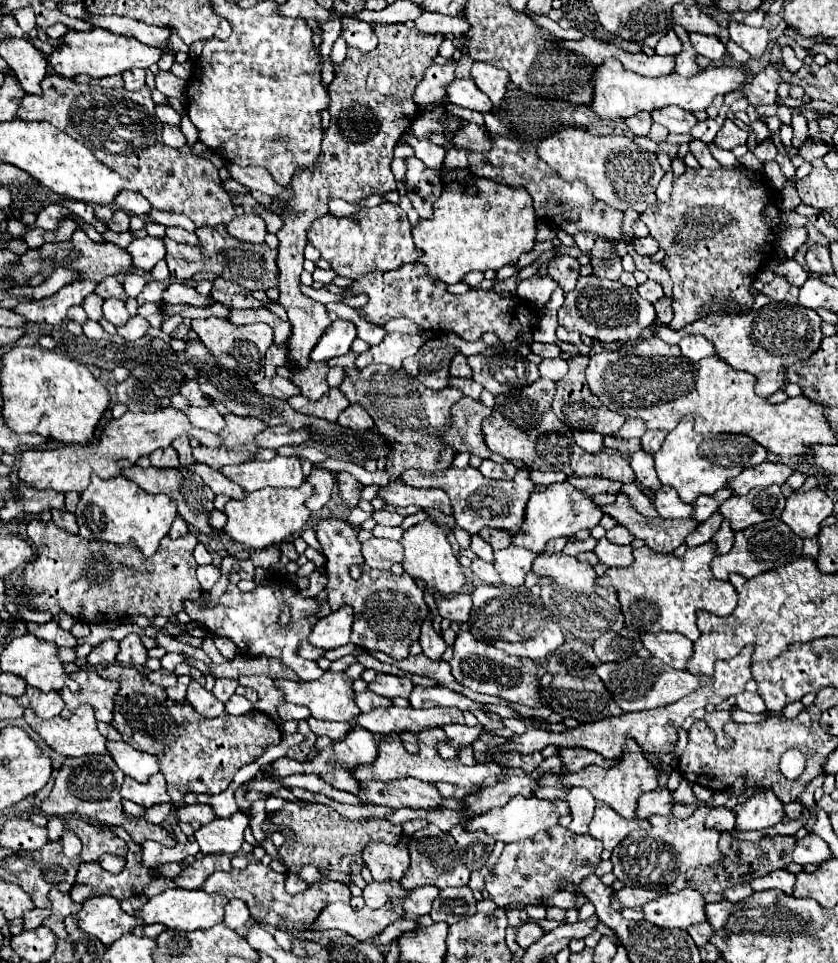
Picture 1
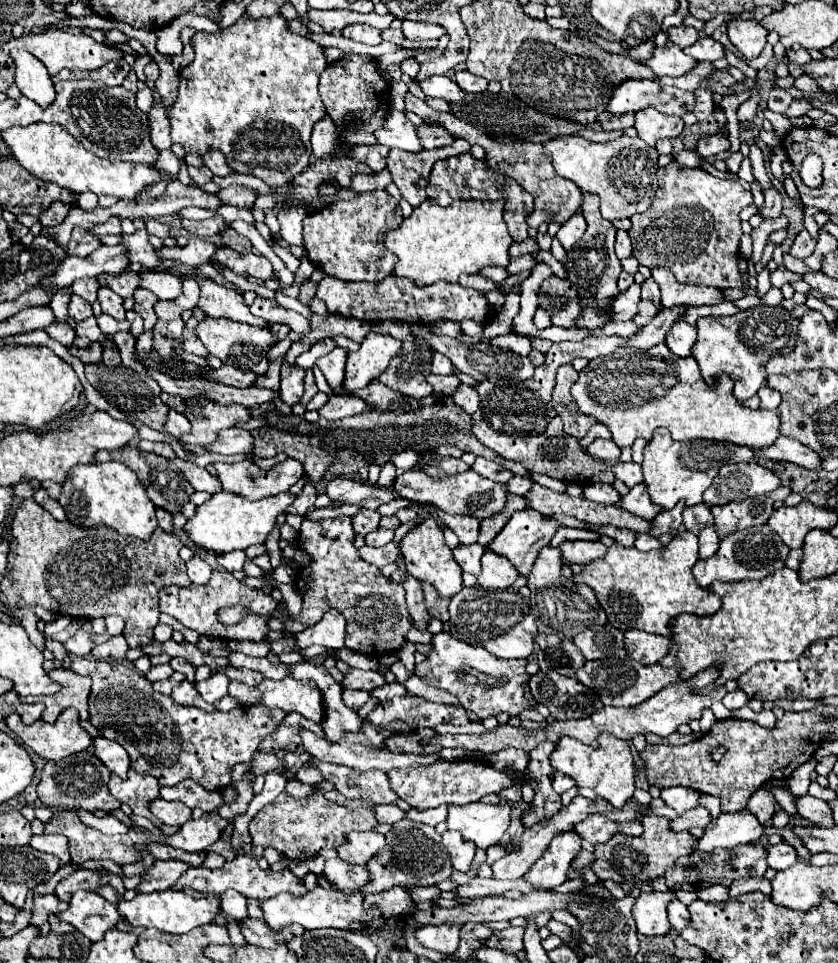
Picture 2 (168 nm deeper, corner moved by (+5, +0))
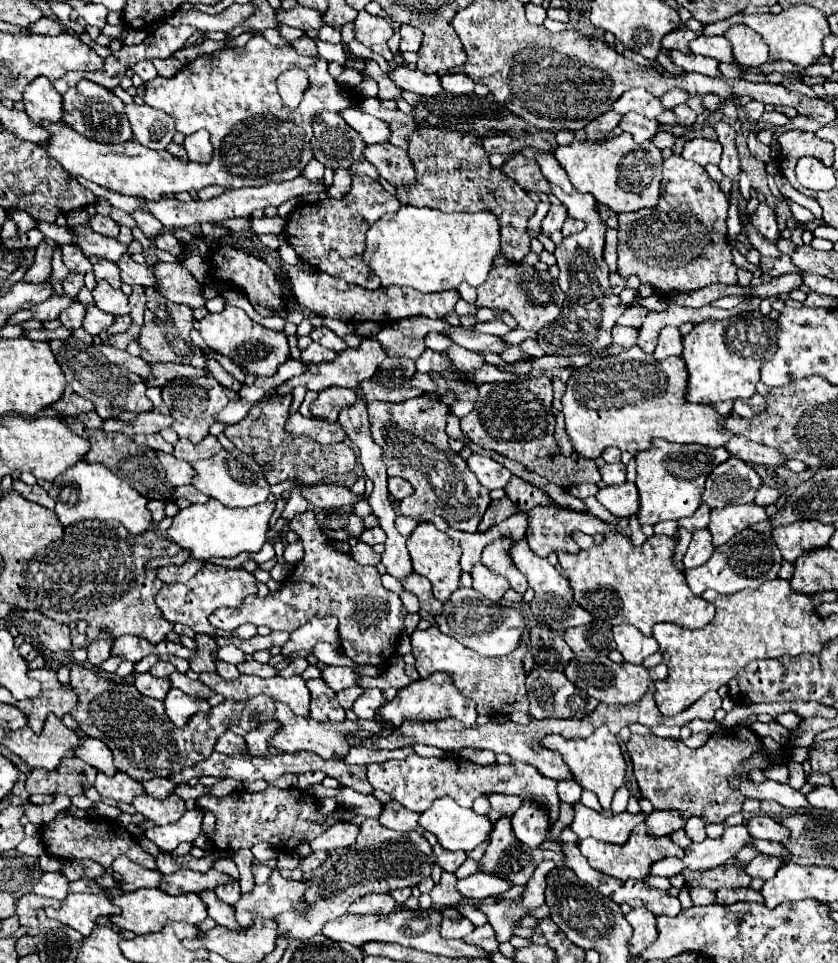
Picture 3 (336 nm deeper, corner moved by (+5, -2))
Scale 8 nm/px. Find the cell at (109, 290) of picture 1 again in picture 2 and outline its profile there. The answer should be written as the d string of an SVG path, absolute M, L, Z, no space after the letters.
M84 278L84 280L74 282L72 292L74 292L76 296L88 300L88 302L94 302L94 300L96 300L96 292L98 292L98 288L100 288L100 286L98 286L96 278Z

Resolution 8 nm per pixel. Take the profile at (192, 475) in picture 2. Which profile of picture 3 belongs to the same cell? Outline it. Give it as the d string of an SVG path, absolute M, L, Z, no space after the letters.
M158 452L158 458L160 458L160 462L162 462L164 470L166 470L166 480L172 486L184 486L190 480L194 480L194 468L188 462L182 462L176 456L162 454L162 452Z

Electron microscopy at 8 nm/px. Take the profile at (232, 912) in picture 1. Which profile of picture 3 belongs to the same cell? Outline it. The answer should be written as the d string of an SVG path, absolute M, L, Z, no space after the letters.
M234 882L234 884L226 884L226 886L218 886L216 890L214 890L226 904L230 904L230 906L234 906L236 904L236 900L242 896L240 894L240 886Z

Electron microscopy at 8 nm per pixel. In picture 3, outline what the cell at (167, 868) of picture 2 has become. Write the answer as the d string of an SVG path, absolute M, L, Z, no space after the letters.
M118 856L112 864L114 872L122 874L122 882L118 884L118 888L122 888L124 892L136 892L140 888L158 888L158 884L162 882L162 872L160 870L148 870L142 868L134 862L130 862L126 856Z

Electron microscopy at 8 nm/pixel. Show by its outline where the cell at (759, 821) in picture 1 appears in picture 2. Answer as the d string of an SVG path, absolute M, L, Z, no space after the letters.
M748 810L738 814L720 814L716 822L704 828L702 838L696 842L694 850L714 852L714 850L732 850L740 844L754 844L762 838L764 828Z

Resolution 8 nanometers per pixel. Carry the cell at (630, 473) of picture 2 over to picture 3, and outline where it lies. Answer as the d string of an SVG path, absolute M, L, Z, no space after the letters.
M600 462L598 470L602 474L602 482L606 482L608 486L626 482L626 466L622 462L618 462L618 464L604 464L604 462Z

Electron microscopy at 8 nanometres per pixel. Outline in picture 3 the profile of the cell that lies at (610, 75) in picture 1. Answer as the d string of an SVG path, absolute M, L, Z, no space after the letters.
M632 88L628 92L624 92L616 102L614 102L614 110L618 114L626 114L626 112L638 112L646 118L658 118L660 114L666 112L666 108L662 106L660 98L652 96L646 88Z

